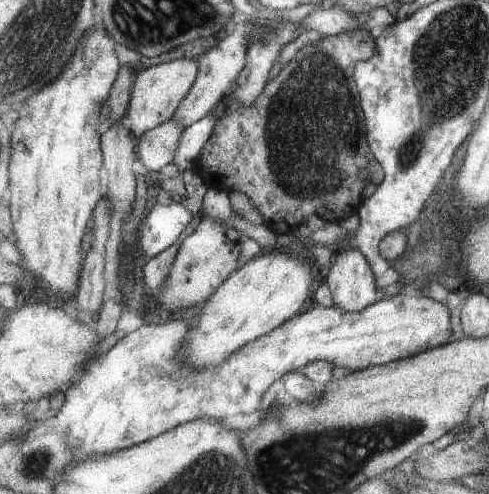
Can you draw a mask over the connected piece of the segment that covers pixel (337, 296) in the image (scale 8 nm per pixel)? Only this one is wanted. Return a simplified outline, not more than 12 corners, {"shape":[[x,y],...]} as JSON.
{"shape":[[337,252],[325,282],[335,307],[359,313],[380,299],[365,254]]}

